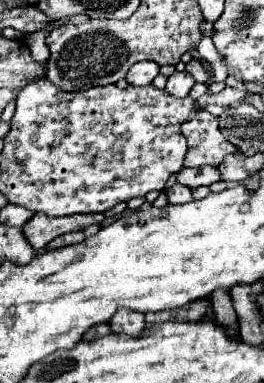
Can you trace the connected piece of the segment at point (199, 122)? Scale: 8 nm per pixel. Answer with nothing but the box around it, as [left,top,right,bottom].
[181,111,235,167]

